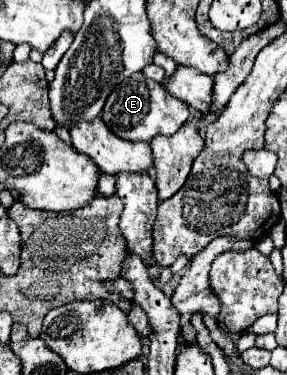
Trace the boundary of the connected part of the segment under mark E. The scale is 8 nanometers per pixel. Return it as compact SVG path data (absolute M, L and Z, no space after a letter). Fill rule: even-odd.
M134 73L126 77L120 85L114 87L114 91L108 95L102 121L108 125L108 129L128 141L150 141L156 135L172 135L176 133L188 119L188 105L174 99L160 83L150 81L142 73Z

